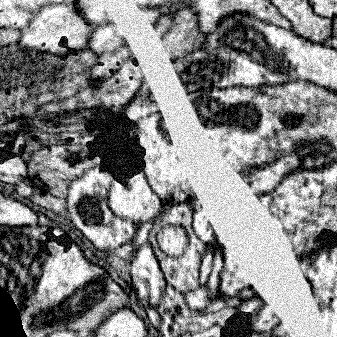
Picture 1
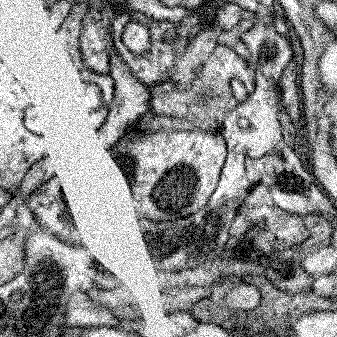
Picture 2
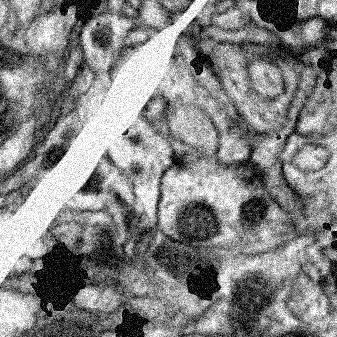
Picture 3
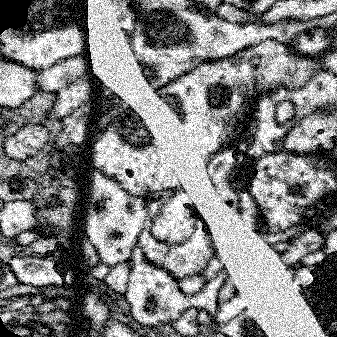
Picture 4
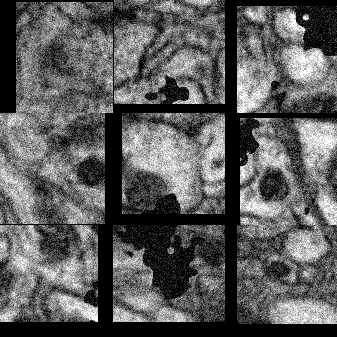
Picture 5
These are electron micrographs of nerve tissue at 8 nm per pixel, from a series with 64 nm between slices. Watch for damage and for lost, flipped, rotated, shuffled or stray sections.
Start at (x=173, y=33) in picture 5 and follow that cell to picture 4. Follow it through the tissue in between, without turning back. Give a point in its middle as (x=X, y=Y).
(x=152, y=296)

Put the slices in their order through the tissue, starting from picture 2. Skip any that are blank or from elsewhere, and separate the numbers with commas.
2, 3, 4, 5, 1

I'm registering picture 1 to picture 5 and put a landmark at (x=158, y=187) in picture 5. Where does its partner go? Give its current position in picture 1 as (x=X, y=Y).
(x=162, y=137)

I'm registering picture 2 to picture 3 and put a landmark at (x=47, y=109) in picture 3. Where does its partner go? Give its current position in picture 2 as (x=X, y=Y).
(x=302, y=139)

